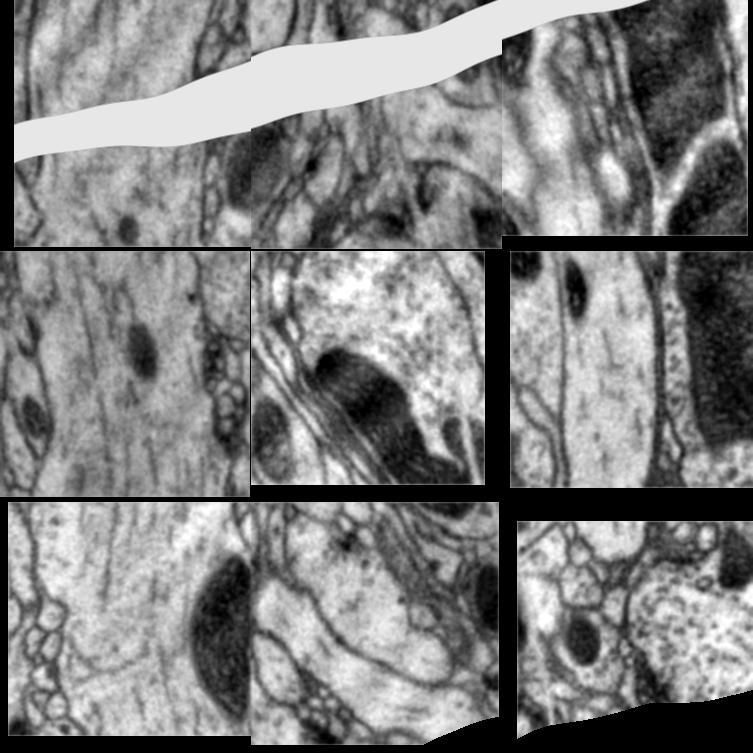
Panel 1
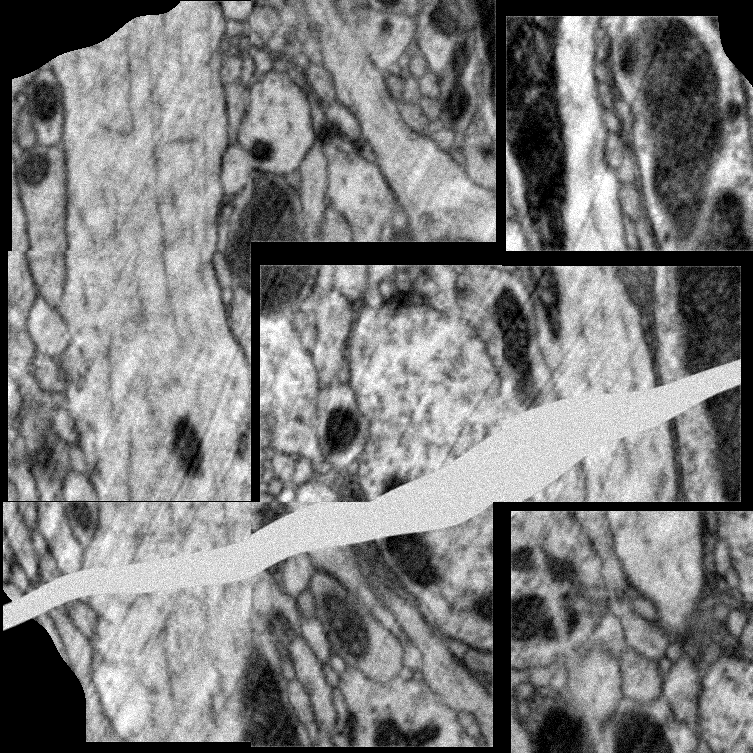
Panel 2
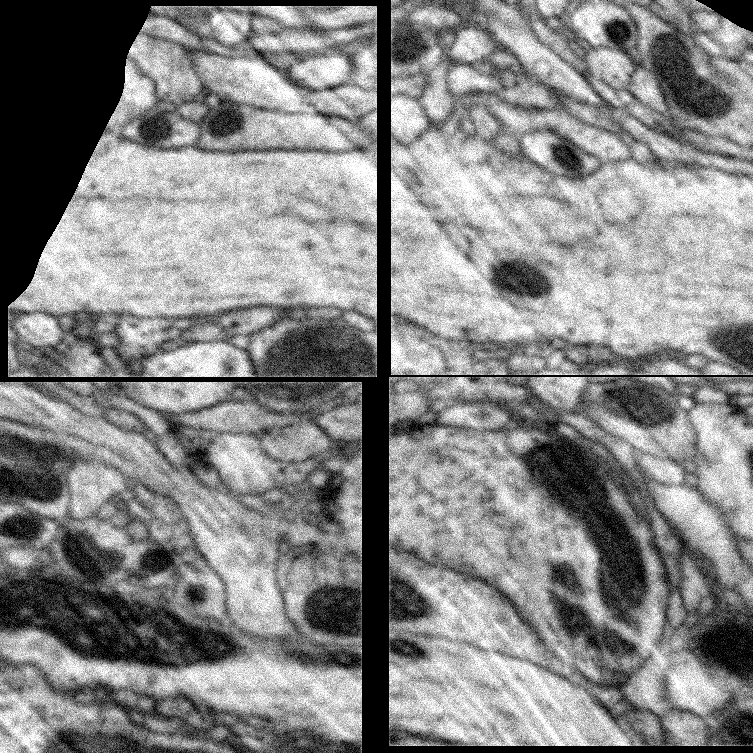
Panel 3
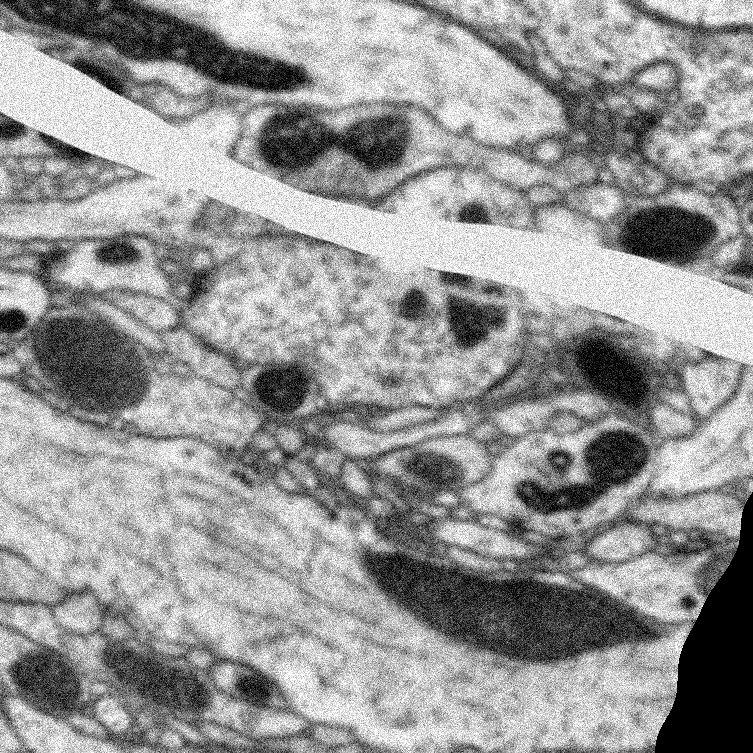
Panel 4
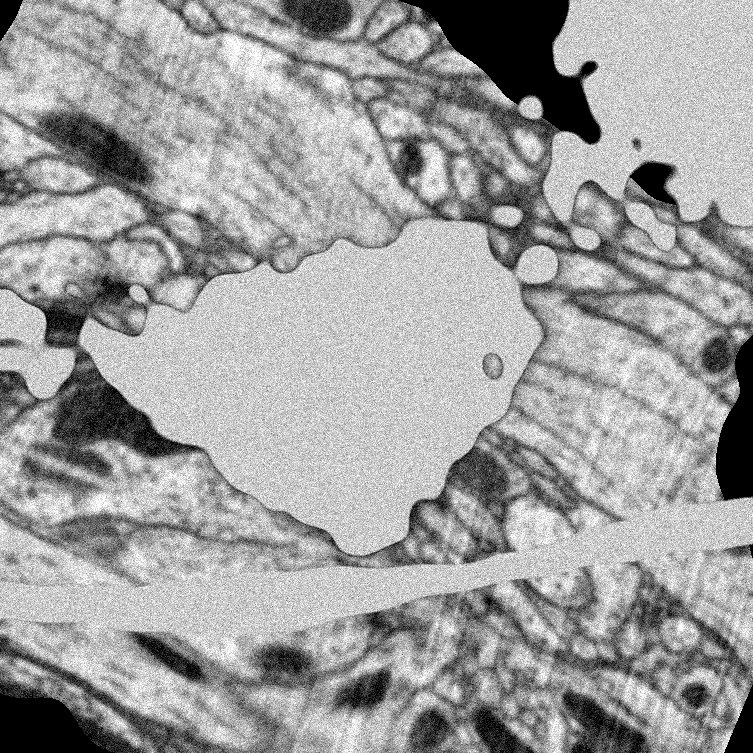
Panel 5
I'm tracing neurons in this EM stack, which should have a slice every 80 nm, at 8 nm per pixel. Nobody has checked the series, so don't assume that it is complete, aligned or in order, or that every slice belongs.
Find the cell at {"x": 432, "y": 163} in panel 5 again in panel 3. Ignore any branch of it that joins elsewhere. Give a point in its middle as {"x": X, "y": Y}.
{"x": 555, "y": 154}

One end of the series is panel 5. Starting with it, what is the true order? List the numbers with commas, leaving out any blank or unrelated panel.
5, 1, 3, 2, 4

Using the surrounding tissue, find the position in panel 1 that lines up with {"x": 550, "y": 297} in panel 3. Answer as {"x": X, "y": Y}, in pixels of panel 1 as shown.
{"x": 160, "y": 383}

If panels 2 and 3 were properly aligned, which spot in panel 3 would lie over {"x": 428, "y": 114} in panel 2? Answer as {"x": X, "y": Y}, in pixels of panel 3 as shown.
{"x": 167, "y": 529}

